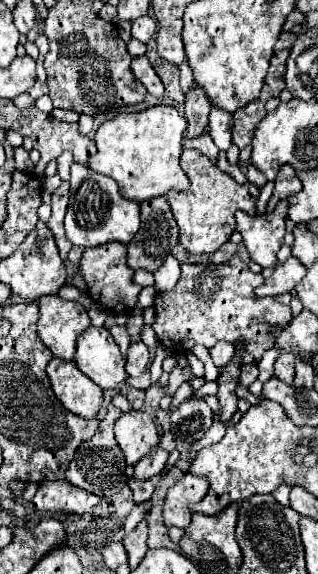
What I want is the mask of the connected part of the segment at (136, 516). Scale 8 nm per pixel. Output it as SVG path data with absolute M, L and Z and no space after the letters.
M145 501L143 505L135 505L133 511L131 511L131 515L129 515L127 521L125 521L125 533L131 533L133 527L145 517L145 513L147 513L149 509L151 509L151 501Z

